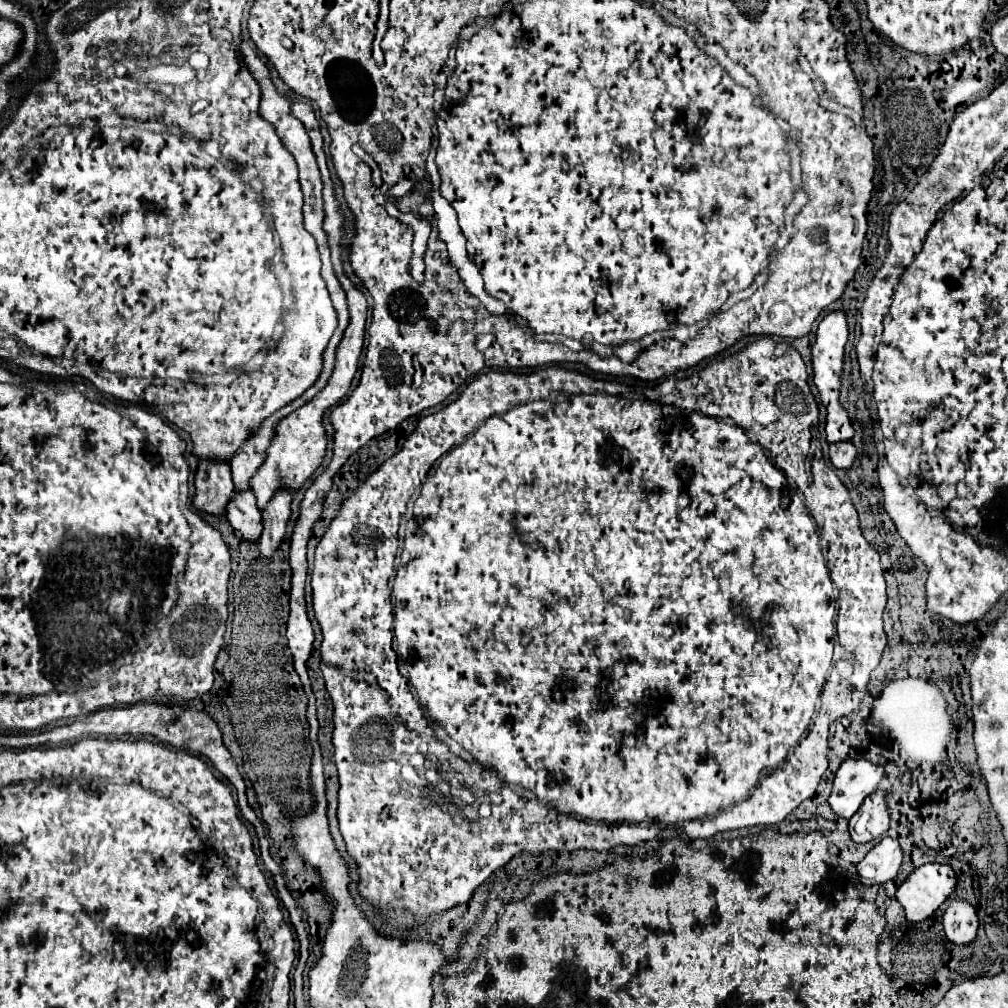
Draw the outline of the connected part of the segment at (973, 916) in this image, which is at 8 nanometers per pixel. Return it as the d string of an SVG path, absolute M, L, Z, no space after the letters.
M949 900L943 914L943 930L953 944L969 944L977 934L977 910L965 900Z

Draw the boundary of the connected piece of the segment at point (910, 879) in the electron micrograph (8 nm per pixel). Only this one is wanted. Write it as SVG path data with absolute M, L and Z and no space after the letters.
M923 864L915 868L897 888L897 900L905 908L909 922L929 918L953 892L957 876L947 864Z

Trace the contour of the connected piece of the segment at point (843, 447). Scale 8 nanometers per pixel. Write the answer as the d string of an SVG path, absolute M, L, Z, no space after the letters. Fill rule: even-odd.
M841 442L841 444L831 444L829 446L829 458L833 462L835 468L847 470L851 468L853 460L855 460L855 446L851 442Z

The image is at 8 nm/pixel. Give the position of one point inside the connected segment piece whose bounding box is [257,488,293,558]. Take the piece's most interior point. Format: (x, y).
(275, 514)

